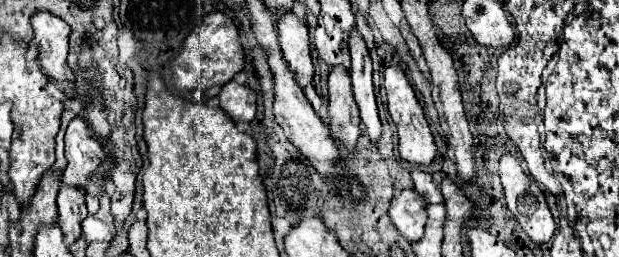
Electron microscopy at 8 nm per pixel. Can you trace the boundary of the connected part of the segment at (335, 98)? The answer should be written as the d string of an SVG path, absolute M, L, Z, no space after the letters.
M331 69L329 73L329 115L331 137L339 139L349 151L353 151L361 135L361 117L357 113L347 69Z

